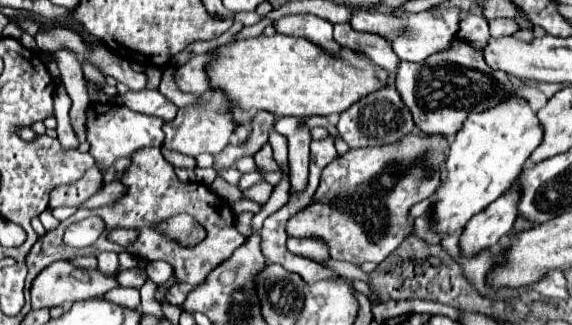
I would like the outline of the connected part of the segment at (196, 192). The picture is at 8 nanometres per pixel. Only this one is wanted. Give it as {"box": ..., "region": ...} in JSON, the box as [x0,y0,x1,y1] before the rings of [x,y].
{"box":[25,147,245,293],"region":[[[157,147],[137,149],[129,155],[129,159],[131,159],[131,165],[125,169],[125,175],[121,177],[121,185],[125,187],[125,193],[119,201],[99,207],[99,209],[77,209],[77,213],[71,215],[69,219],[61,221],[57,229],[47,231],[43,237],[39,237],[39,241],[35,243],[31,253],[25,257],[25,263],[29,269],[27,279],[25,279],[25,293],[29,293],[31,281],[39,275],[39,271],[45,269],[47,265],[51,265],[53,261],[75,259],[77,255],[95,255],[97,257],[103,251],[115,251],[115,253],[123,251],[123,247],[113,247],[113,243],[109,243],[105,239],[105,233],[93,245],[83,247],[83,249],[71,249],[63,243],[63,231],[71,223],[81,221],[89,215],[101,217],[105,221],[105,231],[109,231],[109,227],[145,227],[145,223],[157,223],[157,219],[167,219],[177,213],[193,215],[203,227],[207,227],[207,239],[203,243],[199,243],[197,247],[191,247],[189,251],[185,251],[183,247],[173,247],[173,243],[165,243],[165,239],[161,239],[161,235],[153,235],[153,231],[145,231],[145,235],[141,235],[141,239],[135,243],[135,247],[125,249],[145,261],[167,261],[175,269],[175,275],[179,277],[179,281],[187,283],[187,285],[203,283],[207,279],[207,275],[217,265],[227,261],[233,255],[233,251],[245,241],[245,237],[235,229],[235,213],[229,207],[229,203],[223,197],[219,197],[217,193],[213,193],[203,183],[179,181],[173,171],[173,165],[163,159],[163,155]]]}

